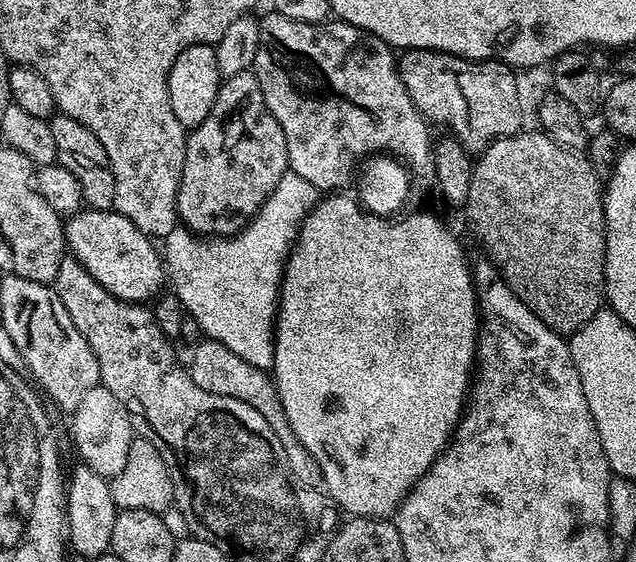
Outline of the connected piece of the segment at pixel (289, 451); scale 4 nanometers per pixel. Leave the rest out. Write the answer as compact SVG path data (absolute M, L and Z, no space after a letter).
M204 338L195 345L190 361L190 371L194 382L198 382L198 386L202 386L202 390L226 398L236 398L238 402L246 402L250 406L254 406L254 410L258 410L258 414L262 414L262 418L266 418L266 422L270 422L274 434L278 434L278 442L282 442L282 450L286 450L288 469L294 474L294 478L298 478L298 482L302 482L313 490L319 489L323 485L324 475L318 462L310 454L310 450L306 450L306 446L302 446L302 442L298 442L292 424L286 420L286 414L282 410L282 402L276 393L276 382L265 369L250 366L250 362L238 358L238 354L234 354L234 350L226 350L226 346L222 346L222 342Z

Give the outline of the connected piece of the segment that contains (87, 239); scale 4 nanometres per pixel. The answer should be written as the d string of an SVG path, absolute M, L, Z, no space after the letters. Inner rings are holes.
M82 210L75 216L67 217L64 226L64 239L69 253L87 270L94 278L94 282L102 285L110 294L119 300L126 300L129 304L143 305L144 300L151 296L161 295L160 287L166 284L166 263L161 249L154 245L153 237L146 235L130 218L126 218L115 210Z

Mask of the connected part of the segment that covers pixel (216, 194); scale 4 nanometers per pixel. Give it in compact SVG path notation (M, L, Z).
M249 70L237 76L227 77L220 85L218 98L214 102L214 106L210 110L206 122L202 122L197 128L191 129L187 133L187 137L186 158L182 166L182 182L178 186L178 198L176 199L176 215L179 223L187 228L188 231L196 233L201 238L227 238L239 233L241 230L247 228L250 221L249 218L255 216L260 208L272 199L272 194L282 182L282 178L289 175L290 172L286 138L282 134L282 126L278 126L274 114L270 114L270 110L266 106L266 98L262 98L262 86L258 86L258 78L255 71Z

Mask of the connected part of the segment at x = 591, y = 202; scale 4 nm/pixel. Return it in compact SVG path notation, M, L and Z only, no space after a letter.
M521 130L512 136L503 136L494 140L475 157L472 165L472 181L470 182L470 198L466 205L468 216L472 219L472 228L480 235L488 256L501 268L502 279L509 290L518 297L525 306L543 322L550 330L568 338L576 333L594 314L599 312L606 300L604 290L604 192L601 177L592 169L587 155L571 152L568 148L558 146L558 142L551 140L543 131L527 132Z

